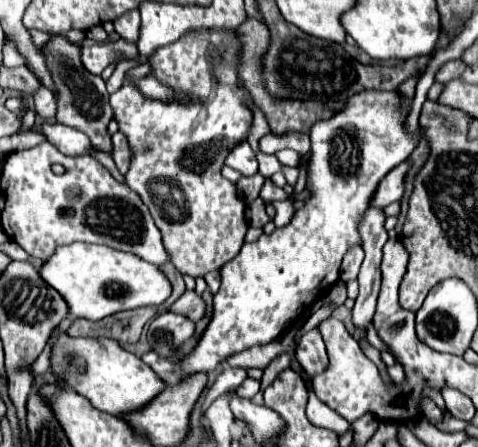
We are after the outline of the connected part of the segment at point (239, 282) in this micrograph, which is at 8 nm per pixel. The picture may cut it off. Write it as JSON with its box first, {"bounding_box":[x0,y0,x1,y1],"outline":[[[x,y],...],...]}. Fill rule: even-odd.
{"bounding_box":[142,90,418,386],"outline":[[[396,90],[392,92],[360,92],[348,100],[346,110],[338,112],[330,120],[316,122],[310,130],[312,140],[312,158],[308,164],[308,188],[312,198],[306,200],[304,208],[296,210],[292,222],[284,228],[276,228],[270,236],[262,234],[256,242],[246,242],[236,258],[226,262],[220,268],[220,290],[214,294],[212,302],[212,318],[202,332],[196,348],[184,356],[178,364],[178,376],[172,360],[162,360],[154,352],[146,352],[142,360],[166,382],[166,386],[174,386],[180,380],[188,378],[188,374],[196,372],[212,372],[220,362],[224,362],[230,354],[248,350],[250,346],[262,346],[276,340],[286,328],[290,328],[304,308],[318,296],[324,296],[330,286],[340,278],[340,262],[352,244],[360,242],[358,222],[360,216],[368,210],[368,202],[378,186],[378,182],[400,162],[404,162],[418,144],[418,138],[406,134],[404,120],[410,112],[412,100],[402,100]]]}

